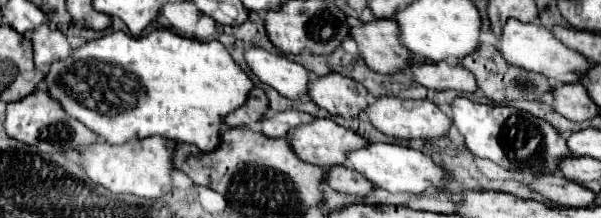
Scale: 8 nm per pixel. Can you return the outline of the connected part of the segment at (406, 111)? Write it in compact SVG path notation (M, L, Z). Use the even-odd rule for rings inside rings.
M378 97L370 101L364 109L368 121L382 133L400 137L400 139L434 139L446 135L450 129L450 117L440 111L432 101L418 101L418 99L398 99L398 97Z

